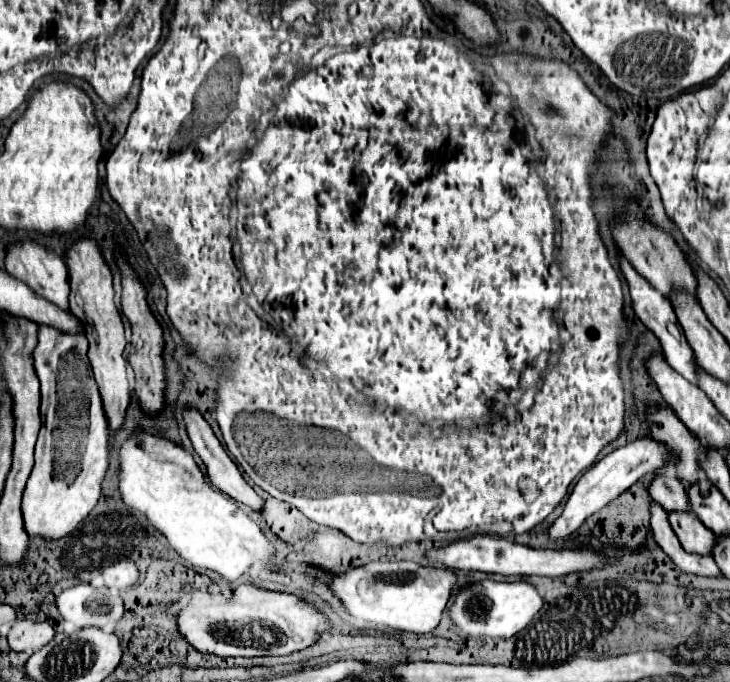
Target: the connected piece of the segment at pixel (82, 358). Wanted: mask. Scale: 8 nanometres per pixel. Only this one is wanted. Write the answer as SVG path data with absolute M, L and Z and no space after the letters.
M41 325L33 357L41 381L43 427L35 445L35 465L23 491L21 515L31 539L57 541L67 537L101 497L101 481L109 465L109 427L83 335L65 335Z

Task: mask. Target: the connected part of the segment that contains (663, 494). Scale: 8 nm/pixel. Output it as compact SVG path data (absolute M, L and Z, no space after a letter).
M671 473L653 477L653 481L649 483L649 495L665 511L689 511L691 509L683 481L679 481Z

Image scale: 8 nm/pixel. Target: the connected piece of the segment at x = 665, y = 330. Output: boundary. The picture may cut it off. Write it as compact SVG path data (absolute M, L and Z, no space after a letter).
M619 253L619 267L621 267L621 273L623 273L625 279L627 279L635 315L639 317L639 321L641 321L647 329L651 329L651 331L657 335L657 339L661 341L661 347L663 347L663 353L665 353L667 363L669 363L677 373L681 373L687 381L691 381L693 385L697 385L693 349L689 347L689 343L687 343L687 339L685 339L685 335L683 335L683 329L681 329L681 325L677 323L675 311L671 309L671 301L667 301L667 297L661 297L661 293L655 293L655 289L651 289L651 285L647 285L647 281L643 281L643 277L639 277L639 273L635 273L635 267L627 261L627 257L623 257L623 253Z

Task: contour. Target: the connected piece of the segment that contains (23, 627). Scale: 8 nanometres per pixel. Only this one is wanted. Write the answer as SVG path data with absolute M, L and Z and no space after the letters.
M15 621L9 631L9 645L13 651L37 651L53 639L55 631L49 623Z

